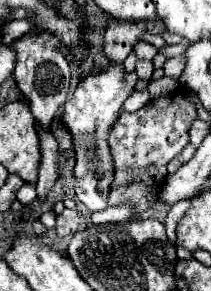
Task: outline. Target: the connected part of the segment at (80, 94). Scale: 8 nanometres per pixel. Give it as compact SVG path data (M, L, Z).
M108 65L106 69L96 69L92 75L82 79L66 103L66 111L62 121L72 131L74 137L74 151L76 151L76 197L82 201L90 211L102 211L108 207L110 183L112 183L112 169L114 161L108 149L108 133L120 115L120 107L124 99L134 91L138 77L136 73L126 73L122 65Z

